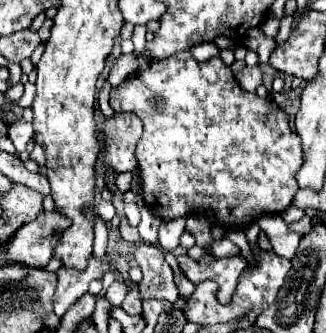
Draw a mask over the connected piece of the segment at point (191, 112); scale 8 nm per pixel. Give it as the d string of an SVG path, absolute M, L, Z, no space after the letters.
M179 51L173 57L167 57L163 61L153 61L145 71L141 71L141 75L129 77L123 81L121 87L113 89L109 95L109 103L113 107L115 113L133 113L139 115L141 123L143 123L143 137L137 145L137 161L139 161L139 169L141 169L141 177L143 177L143 195L145 195L145 205L161 219L169 221L169 219L177 219L177 217L187 217L189 213L211 213L215 215L217 223L225 225L227 231L233 229L241 229L245 225L249 225L251 221L257 219L257 215L263 213L283 213L299 185L295 185L295 173L299 171L299 165L303 163L303 151L301 151L301 141L299 135L293 133L289 129L289 119L285 115L283 109L279 109L275 103L267 101L267 99L259 99L255 93L243 91L239 87L239 83L235 81L231 69L221 61L221 57L211 57L209 61L197 61L191 51Z

